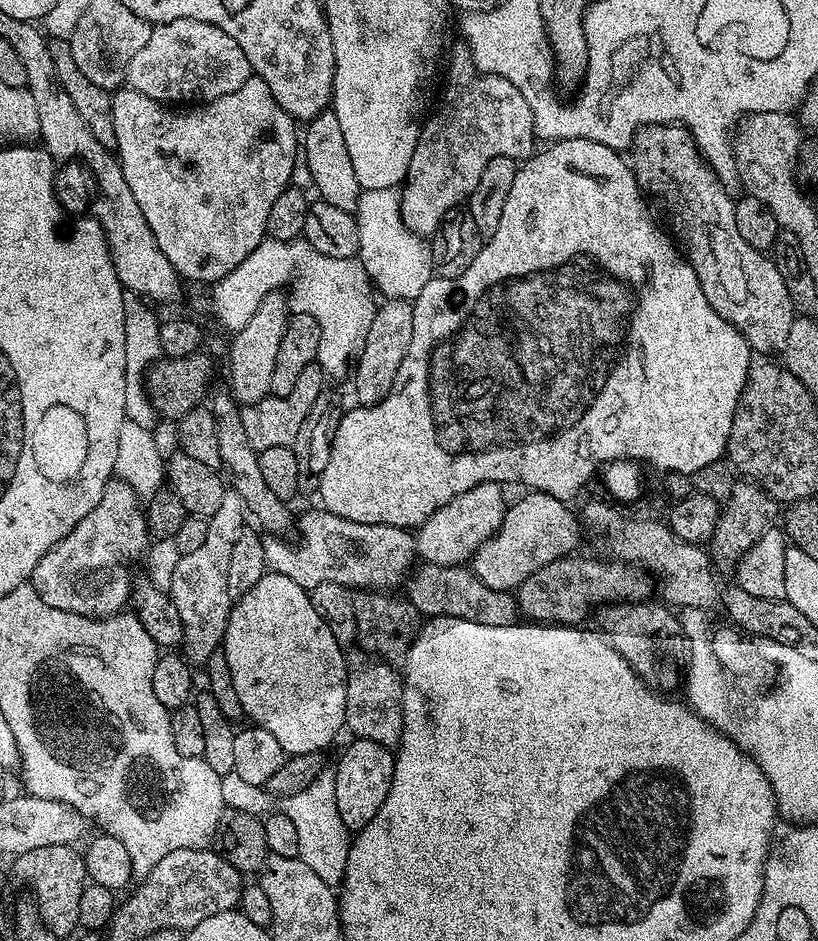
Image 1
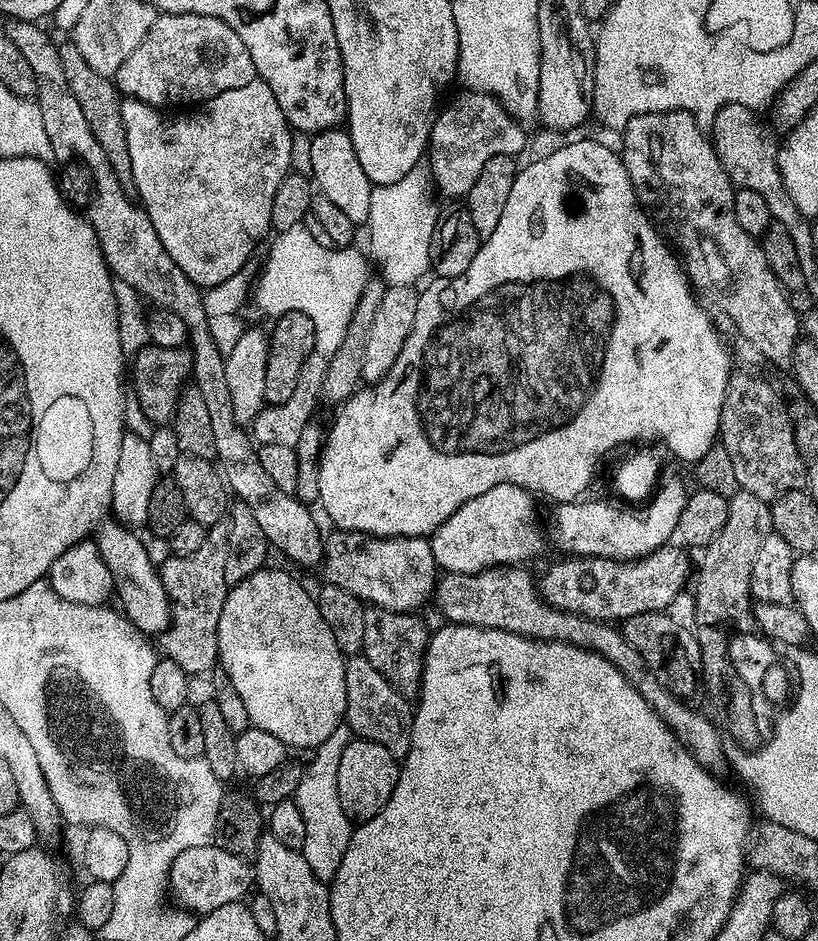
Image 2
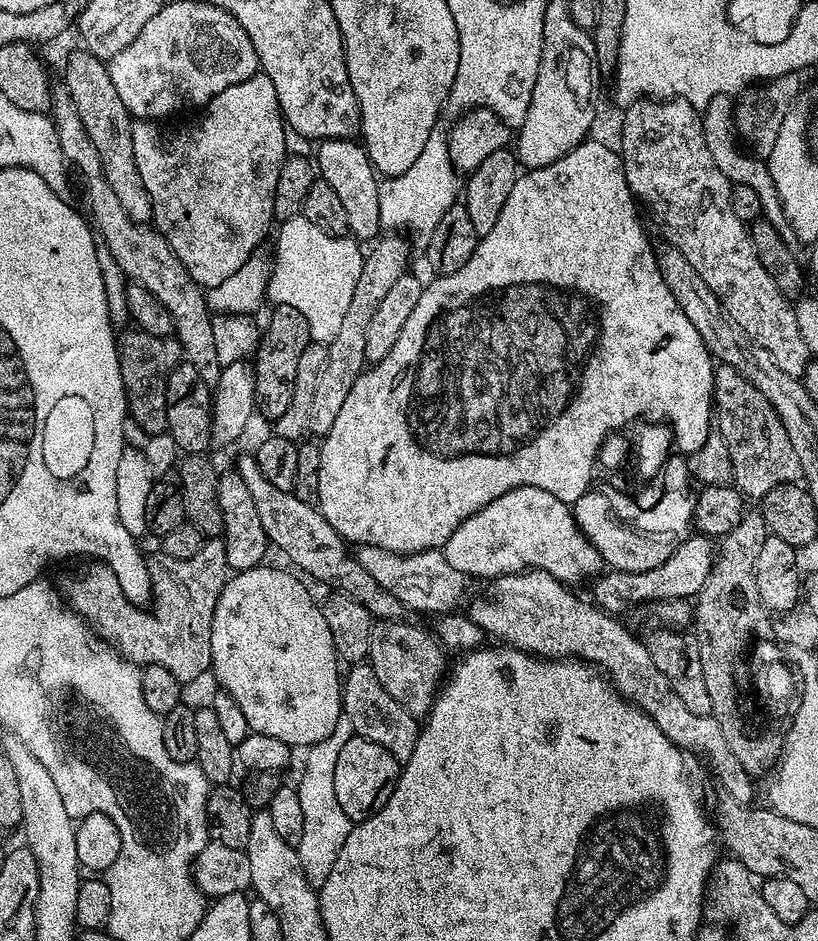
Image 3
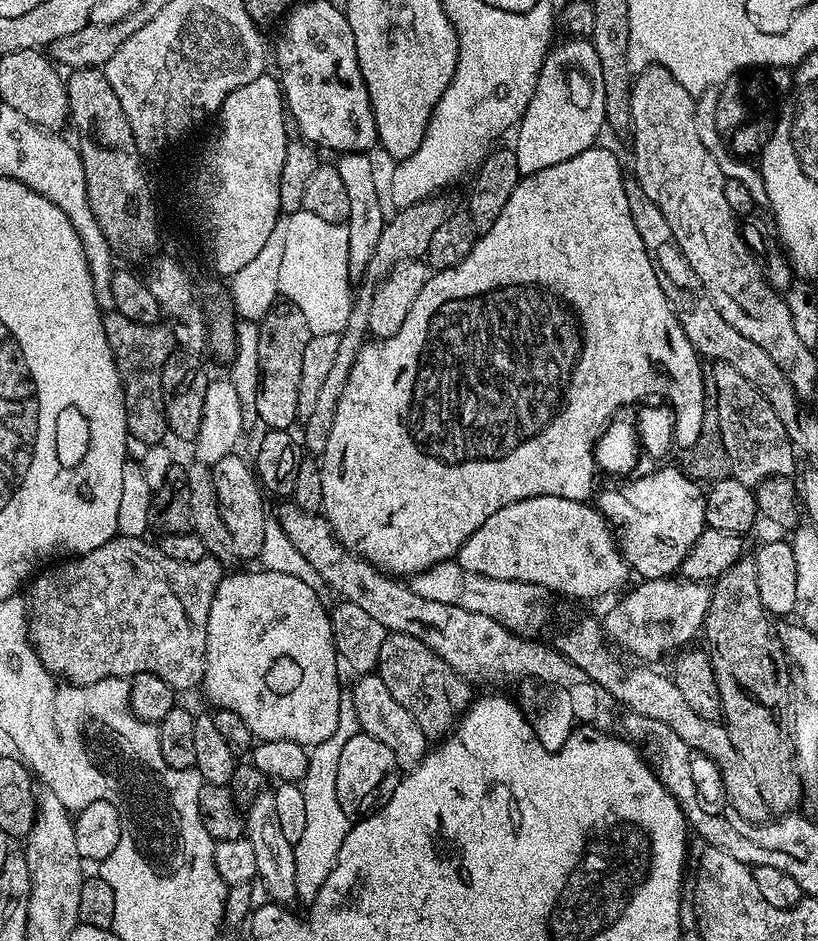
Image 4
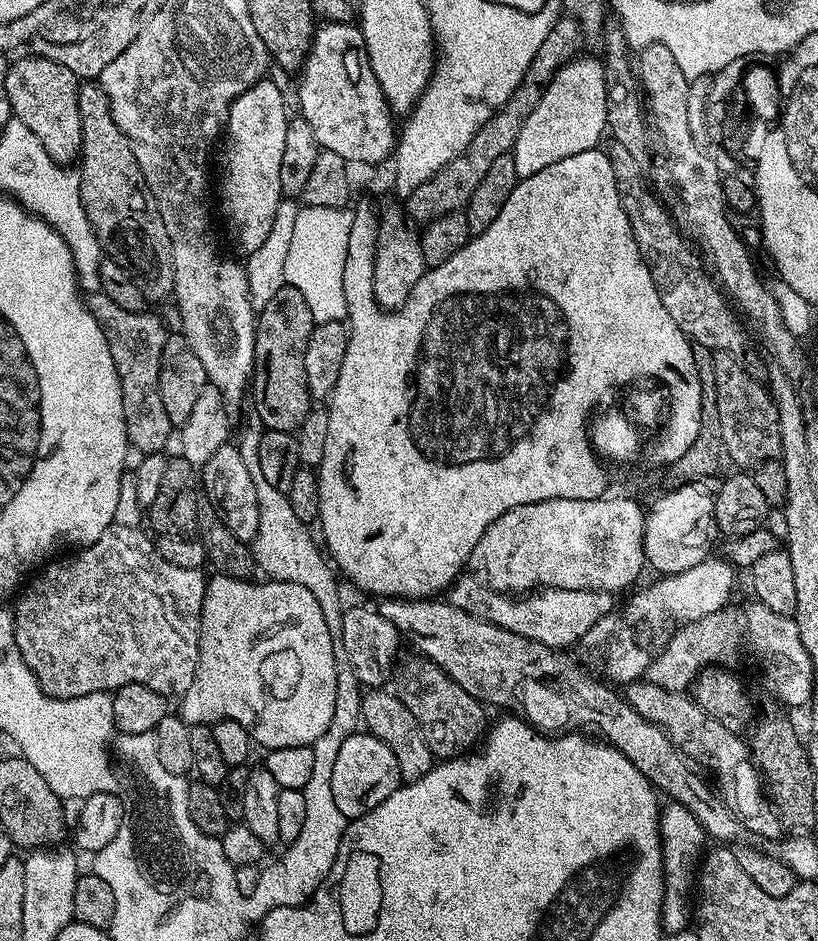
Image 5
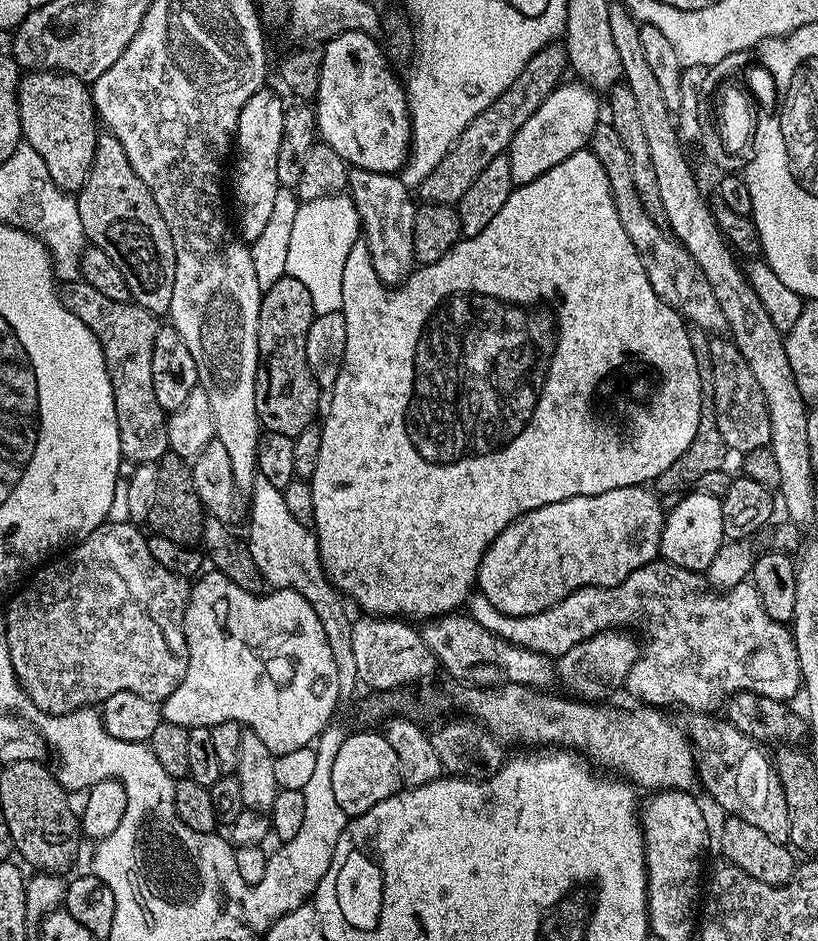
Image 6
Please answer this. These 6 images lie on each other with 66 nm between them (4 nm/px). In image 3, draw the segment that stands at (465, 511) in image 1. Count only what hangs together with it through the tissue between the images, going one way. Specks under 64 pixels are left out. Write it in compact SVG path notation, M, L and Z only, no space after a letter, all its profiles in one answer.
M534 486L515 488L494 498L494 502L490 502L470 518L466 518L466 522L462 522L458 530L450 534L442 551L446 562L450 562L454 570L462 570L469 578L475 578L475 576L495 578L537 568L550 574L554 579L562 581L565 586L577 586L576 584L582 583L587 576L599 577L606 568L603 557L576 525L573 509L558 498L554 498L554 494L546 490L538 490Z

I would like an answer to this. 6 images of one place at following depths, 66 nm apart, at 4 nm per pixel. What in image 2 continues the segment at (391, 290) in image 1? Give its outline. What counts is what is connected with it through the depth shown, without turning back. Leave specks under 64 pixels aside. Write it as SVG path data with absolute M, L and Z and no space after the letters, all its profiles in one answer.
M418 166L393 184L375 185L370 194L370 214L366 221L368 228L368 244L372 247L370 251L370 260L373 265L380 267L379 275L382 277L385 285L406 286L415 285L416 280L420 280L424 275L429 275L430 265L432 263L432 235L436 229L436 217L438 207L432 201L432 192L434 184L430 179L430 172L427 167Z

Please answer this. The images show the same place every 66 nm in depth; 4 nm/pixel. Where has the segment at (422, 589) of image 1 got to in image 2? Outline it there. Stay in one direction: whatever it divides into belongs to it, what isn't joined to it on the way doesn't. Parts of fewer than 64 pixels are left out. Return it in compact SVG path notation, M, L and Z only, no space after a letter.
M497 566L486 572L471 572L465 576L461 572L445 571L437 579L434 593L434 605L445 617L445 621L454 624L469 624L475 628L493 628L503 632L513 632L519 636L529 636L531 640L560 640L564 644L573 644L579 648L589 648L600 656L605 656L646 698L650 707L666 722L684 747L703 768L720 770L725 767L726 748L720 741L720 732L700 712L687 708L685 701L675 696L659 675L644 665L642 654L626 642L619 627L602 620L592 620L578 613L556 609L543 599L532 576L524 566Z

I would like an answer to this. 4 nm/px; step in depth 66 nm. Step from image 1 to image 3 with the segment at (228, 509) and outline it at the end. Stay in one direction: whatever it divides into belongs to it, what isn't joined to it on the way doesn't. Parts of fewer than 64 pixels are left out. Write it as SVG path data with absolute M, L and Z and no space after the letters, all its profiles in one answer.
M220 538L205 539L202 550L198 550L198 554L194 554L194 558L179 560L178 558L170 558L163 554L157 555L157 557L157 560L154 560L154 558L148 560L148 573L152 579L152 598L150 601L150 609L152 608L152 612L144 612L148 610L129 602L126 598L126 594L122 592L122 586L118 584L118 578L114 574L114 570L103 562L89 563L92 565L90 565L81 576L76 576L73 580L66 581L64 588L62 587L62 596L68 607L71 608L77 616L81 616L85 622L91 625L91 627L98 633L100 639L103 640L104 643L112 645L112 647L120 653L123 659L126 659L137 666L143 666L145 664L149 664L150 666L163 666L165 670L170 670L170 674L174 674L174 678L180 680L181 685L188 686L188 683L190 683L191 680L198 679L203 672L207 673L212 667L212 655L210 654L210 626L214 622L214 606L218 606L218 598L224 589L224 582L229 579L230 576L230 569L226 562L224 541Z

